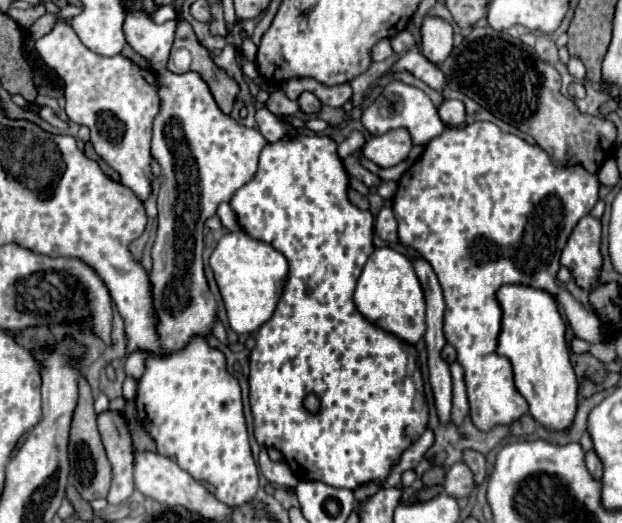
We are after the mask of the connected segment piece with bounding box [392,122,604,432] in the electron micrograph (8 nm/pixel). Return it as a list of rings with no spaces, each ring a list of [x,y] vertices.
[[[492,122],[446,128],[440,136],[428,142],[422,156],[412,164],[410,178],[408,172],[402,176],[392,204],[398,222],[398,242],[404,248],[418,250],[438,276],[446,300],[444,336],[448,344],[456,348],[458,362],[464,368],[470,418],[478,430],[490,432],[496,426],[508,426],[528,414],[528,404],[514,386],[510,360],[496,354],[502,316],[496,302],[496,290],[500,286],[524,284],[556,294],[574,334],[588,342],[602,342],[604,328],[600,318],[574,300],[572,294],[556,286],[560,252],[576,226],[576,220],[590,214],[598,202],[598,190],[598,176],[588,172],[582,164],[558,168],[538,144],[528,144],[514,134],[506,134]]]

